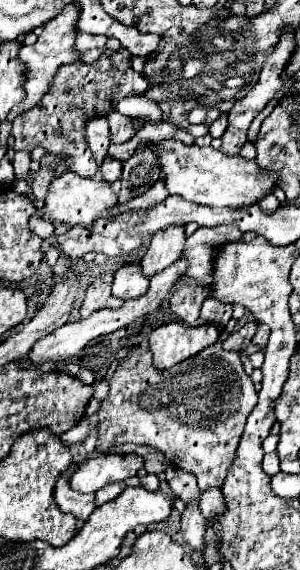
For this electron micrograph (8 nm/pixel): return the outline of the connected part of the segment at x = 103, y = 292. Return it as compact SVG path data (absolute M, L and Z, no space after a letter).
M103 273L99 277L95 277L95 281L91 283L91 287L85 293L85 301L81 305L81 317L89 317L93 311L99 309L117 309L120 308L125 301L113 297L111 287L113 283L113 273Z

